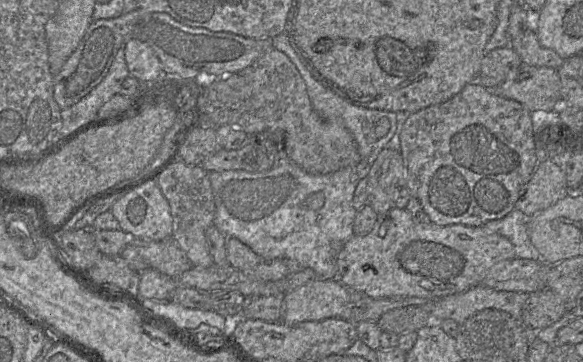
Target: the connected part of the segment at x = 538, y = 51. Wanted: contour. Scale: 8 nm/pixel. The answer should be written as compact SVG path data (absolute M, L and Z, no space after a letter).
M527 29L522 37L509 38L509 46L526 65L558 69L564 62L554 50L539 43L534 29Z

